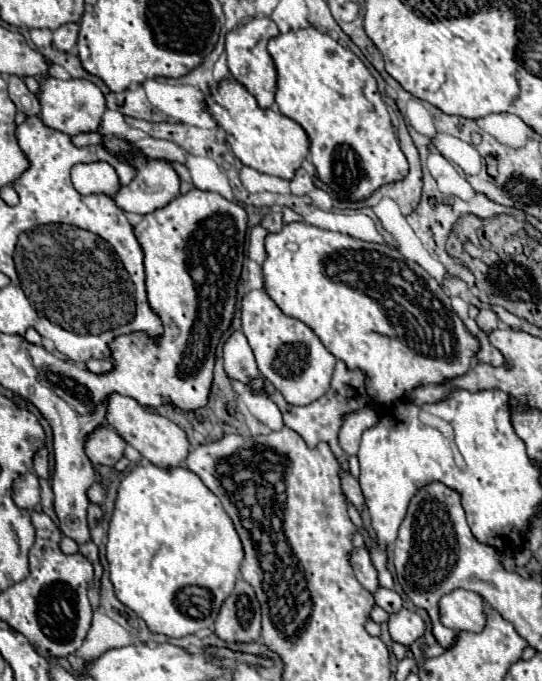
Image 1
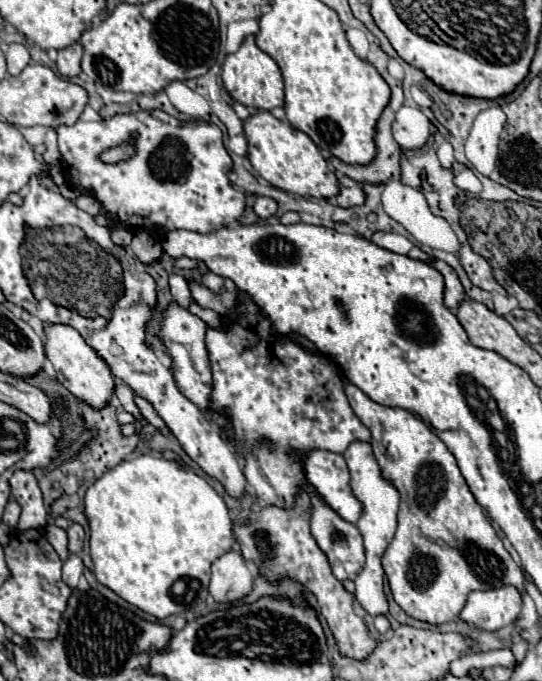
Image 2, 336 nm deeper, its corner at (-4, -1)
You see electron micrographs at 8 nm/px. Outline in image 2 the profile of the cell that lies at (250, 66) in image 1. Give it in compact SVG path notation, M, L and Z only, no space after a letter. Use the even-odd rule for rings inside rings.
M246 37L240 49L232 55L226 57L222 65L222 87L230 93L230 97L246 107L262 109L262 111L272 111L274 107L284 107L284 83L282 83L282 73L276 65L276 61L258 49L254 37Z

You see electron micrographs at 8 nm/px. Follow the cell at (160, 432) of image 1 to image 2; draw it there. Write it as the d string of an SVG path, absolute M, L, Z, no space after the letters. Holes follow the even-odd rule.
M52 323L52 325L44 325L44 337L46 337L46 341L44 341L46 359L54 365L58 383L62 387L66 387L72 395L76 395L78 399L82 399L84 403L88 403L96 409L110 403L110 393L114 391L114 377L112 377L108 365L94 353L92 347L86 345L82 335L70 325Z

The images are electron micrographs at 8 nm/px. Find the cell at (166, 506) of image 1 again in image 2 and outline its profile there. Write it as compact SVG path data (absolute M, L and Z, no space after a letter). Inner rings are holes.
M152 455L126 459L90 485L84 495L84 515L90 525L94 575L124 601L158 619L186 613L186 619L190 621L214 609L214 605L208 605L206 601L210 565L232 549L232 523L222 497L192 469Z

